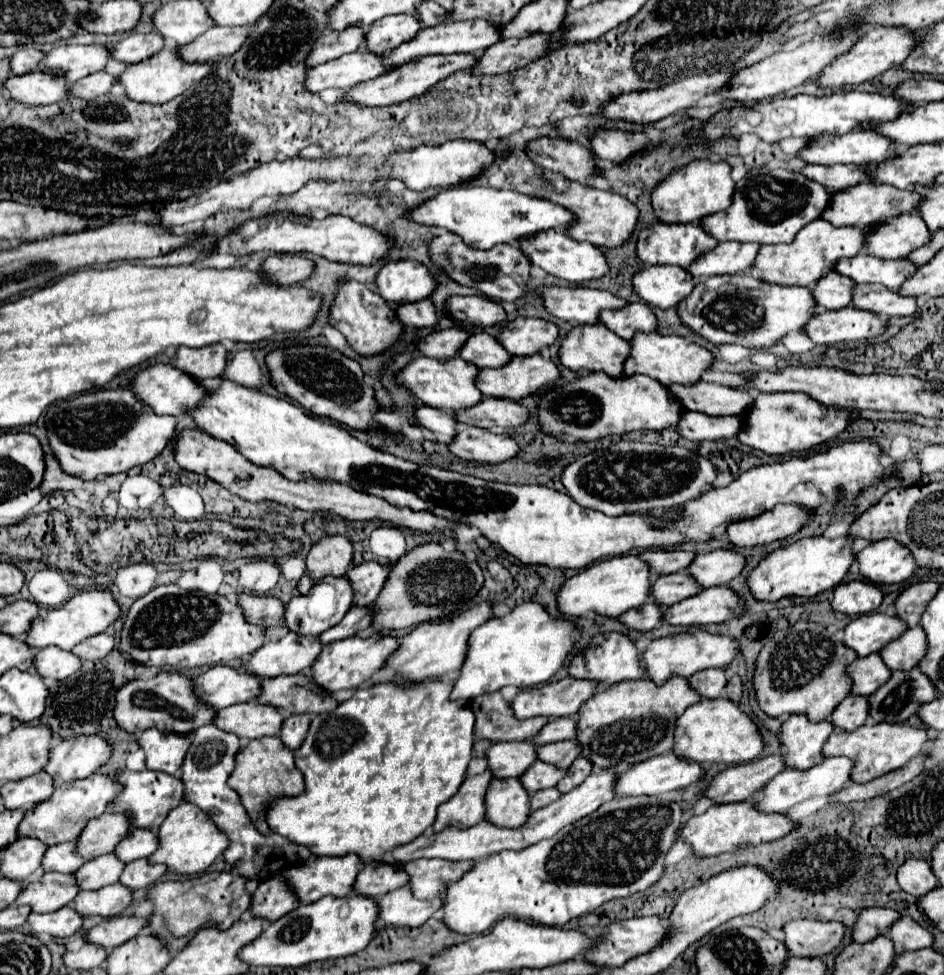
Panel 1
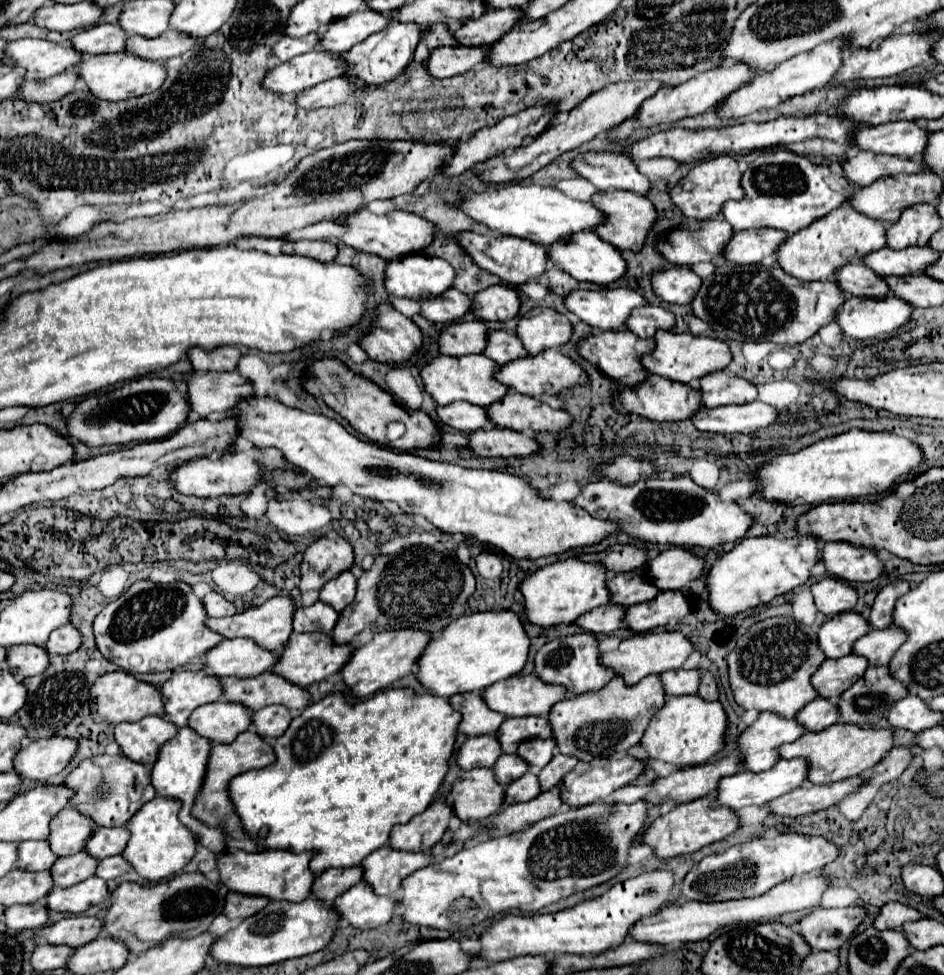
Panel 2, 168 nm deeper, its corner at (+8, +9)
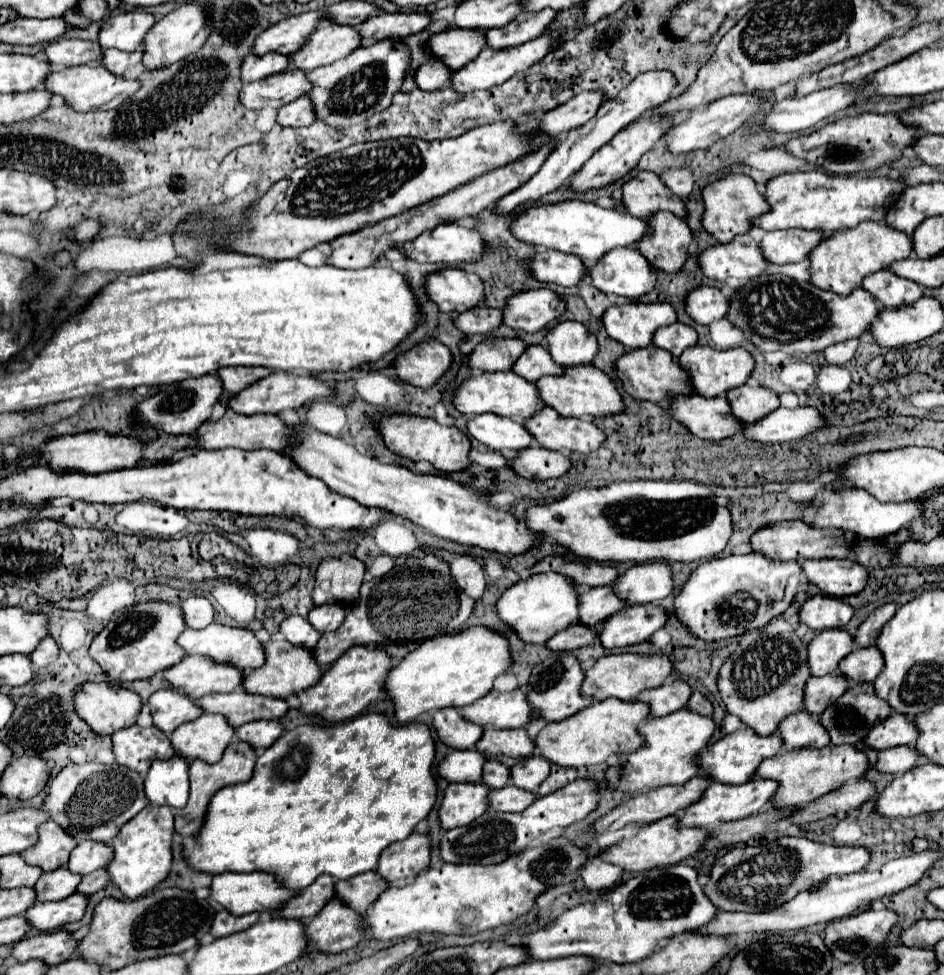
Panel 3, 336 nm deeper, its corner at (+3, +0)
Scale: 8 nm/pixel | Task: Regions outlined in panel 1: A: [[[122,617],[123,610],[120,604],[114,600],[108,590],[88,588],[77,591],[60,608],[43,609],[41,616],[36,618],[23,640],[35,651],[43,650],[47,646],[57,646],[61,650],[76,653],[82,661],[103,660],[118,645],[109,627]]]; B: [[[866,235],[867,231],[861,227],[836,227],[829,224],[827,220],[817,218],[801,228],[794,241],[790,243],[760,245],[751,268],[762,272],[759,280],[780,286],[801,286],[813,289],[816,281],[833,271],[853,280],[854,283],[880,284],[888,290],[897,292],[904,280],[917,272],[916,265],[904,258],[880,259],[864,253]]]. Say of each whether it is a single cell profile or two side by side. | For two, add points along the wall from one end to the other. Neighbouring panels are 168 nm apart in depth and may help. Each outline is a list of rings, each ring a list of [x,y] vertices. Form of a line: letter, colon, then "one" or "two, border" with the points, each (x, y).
A: two, border (109, 631), (101, 631), (87, 637), (70, 650)
B: two, border (862, 251), (856, 255), (838, 259), (832, 265), (833, 270)

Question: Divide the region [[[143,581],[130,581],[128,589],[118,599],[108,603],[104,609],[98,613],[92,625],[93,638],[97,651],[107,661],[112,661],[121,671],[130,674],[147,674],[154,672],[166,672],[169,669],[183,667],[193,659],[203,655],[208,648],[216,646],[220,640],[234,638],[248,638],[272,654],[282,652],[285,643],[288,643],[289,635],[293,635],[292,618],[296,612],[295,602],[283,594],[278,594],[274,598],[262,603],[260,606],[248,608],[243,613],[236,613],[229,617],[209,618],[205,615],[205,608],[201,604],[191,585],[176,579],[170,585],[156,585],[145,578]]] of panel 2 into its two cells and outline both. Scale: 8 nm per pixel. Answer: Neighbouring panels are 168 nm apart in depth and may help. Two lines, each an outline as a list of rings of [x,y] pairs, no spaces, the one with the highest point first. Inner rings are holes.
[[[178,579],[170,585],[142,580],[130,581],[124,594],[108,603],[94,619],[95,645],[107,661],[135,675],[166,672],[185,666],[223,639],[205,626],[209,617],[191,585]]]
[[[278,594],[260,606],[246,609],[243,613],[236,613],[229,617],[205,619],[205,626],[224,639],[252,639],[256,646],[275,654],[283,651],[285,643],[288,643],[289,635],[293,635],[292,618],[296,609],[295,602],[289,596]]]

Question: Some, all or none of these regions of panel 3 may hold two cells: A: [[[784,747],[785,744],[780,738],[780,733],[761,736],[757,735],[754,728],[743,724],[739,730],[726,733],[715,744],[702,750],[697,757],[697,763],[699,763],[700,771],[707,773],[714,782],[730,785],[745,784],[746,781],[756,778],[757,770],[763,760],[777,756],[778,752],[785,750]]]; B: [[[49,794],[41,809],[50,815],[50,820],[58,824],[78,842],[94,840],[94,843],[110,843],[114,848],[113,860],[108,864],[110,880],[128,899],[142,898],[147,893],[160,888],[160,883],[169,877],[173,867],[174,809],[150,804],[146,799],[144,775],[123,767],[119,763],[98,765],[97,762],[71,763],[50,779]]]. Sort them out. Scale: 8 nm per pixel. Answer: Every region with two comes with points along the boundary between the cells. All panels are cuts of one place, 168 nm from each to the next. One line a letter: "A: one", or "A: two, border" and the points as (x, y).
A: one
B: two, border (149, 802), (119, 830), (110, 842)

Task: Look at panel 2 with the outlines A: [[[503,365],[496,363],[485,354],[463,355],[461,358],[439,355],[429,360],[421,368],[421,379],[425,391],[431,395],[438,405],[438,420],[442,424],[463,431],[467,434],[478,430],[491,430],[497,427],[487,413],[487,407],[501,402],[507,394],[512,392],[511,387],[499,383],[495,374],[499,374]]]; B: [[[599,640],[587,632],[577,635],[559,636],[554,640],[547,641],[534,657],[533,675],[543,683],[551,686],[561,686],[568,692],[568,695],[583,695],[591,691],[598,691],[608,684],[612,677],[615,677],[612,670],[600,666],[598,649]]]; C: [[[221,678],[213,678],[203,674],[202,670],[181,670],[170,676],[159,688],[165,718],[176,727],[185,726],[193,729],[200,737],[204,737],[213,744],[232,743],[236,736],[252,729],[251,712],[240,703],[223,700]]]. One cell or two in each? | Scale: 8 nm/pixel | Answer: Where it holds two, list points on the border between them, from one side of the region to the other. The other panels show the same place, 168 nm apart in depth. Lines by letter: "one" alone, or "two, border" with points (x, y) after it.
A: two, border (438, 406), (454, 401), (466, 401), (480, 404), (486, 408)
B: one
C: two, border (222, 700), (214, 700), (198, 706), (188, 716), (187, 725)

